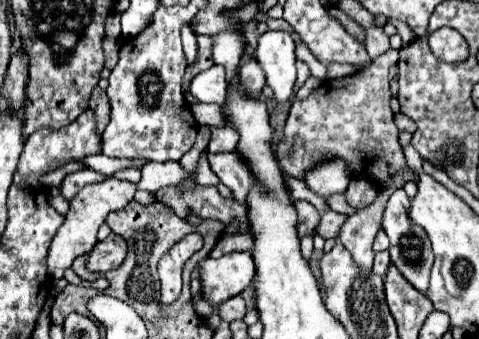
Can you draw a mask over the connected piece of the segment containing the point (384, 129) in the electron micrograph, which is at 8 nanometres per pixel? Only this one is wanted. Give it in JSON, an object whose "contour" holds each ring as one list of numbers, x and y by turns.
{"contour":[[388,50,372,60,368,68,358,70,344,80,324,80,304,100,294,98,284,128,284,138,276,148,280,166,292,178,304,180,304,174,312,170,312,166,318,166,330,158,342,158,348,162,354,178,362,176,378,188,376,200,368,208,348,216,338,234,338,240,352,254,354,262,364,268,372,268,372,242,382,228,382,214,388,198,394,194,394,190,404,188,406,182,416,182,416,174,408,168,398,142,398,128,390,110,392,94,388,86,388,68,396,62,398,50]]}

